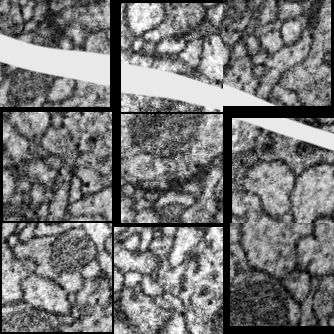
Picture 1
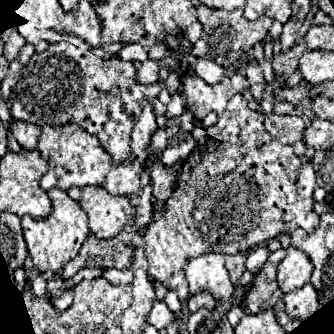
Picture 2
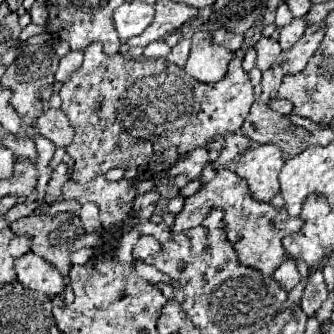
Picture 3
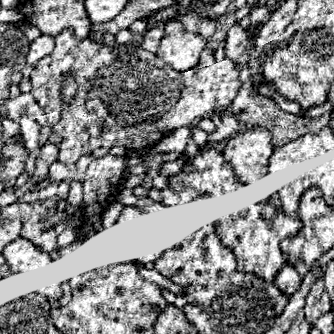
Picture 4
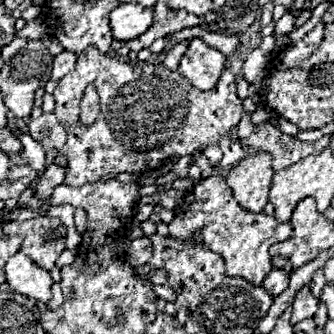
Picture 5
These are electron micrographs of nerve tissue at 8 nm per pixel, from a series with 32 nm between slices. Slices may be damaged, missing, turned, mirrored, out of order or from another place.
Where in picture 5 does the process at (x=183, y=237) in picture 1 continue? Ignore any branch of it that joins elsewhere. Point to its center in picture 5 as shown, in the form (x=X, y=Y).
(x=208, y=213)

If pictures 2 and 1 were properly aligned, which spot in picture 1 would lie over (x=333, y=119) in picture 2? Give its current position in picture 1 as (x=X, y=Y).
(x=13, y=126)

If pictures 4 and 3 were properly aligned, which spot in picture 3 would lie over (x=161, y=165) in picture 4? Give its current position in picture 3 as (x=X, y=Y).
(x=177, y=189)

